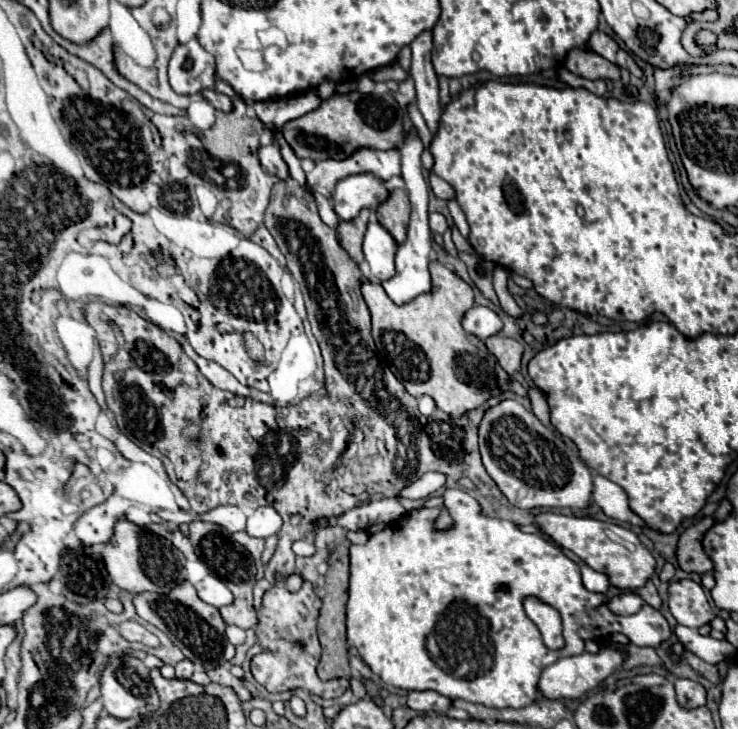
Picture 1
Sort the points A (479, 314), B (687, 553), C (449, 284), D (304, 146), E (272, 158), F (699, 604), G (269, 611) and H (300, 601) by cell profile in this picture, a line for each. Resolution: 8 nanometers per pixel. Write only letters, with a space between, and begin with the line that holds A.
A
B
C
D
E
F
G H

